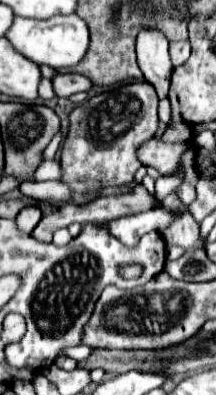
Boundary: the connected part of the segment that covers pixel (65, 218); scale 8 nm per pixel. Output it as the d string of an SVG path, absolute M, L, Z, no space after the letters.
M137 186L133 194L123 194L123 196L103 196L97 198L91 204L85 206L61 206L55 212L47 214L41 218L41 222L35 226L33 236L41 242L51 242L53 240L53 232L57 228L65 228L71 222L79 222L79 224L103 224L103 222L111 222L115 218L121 216L129 216L129 214L137 214L143 208L151 208L157 200L153 196L147 194L145 186Z

